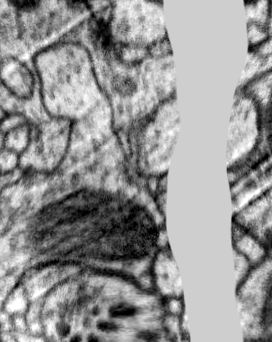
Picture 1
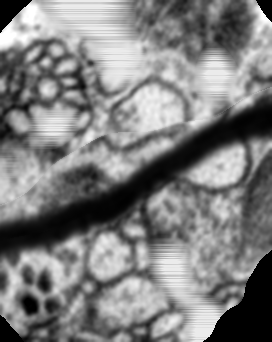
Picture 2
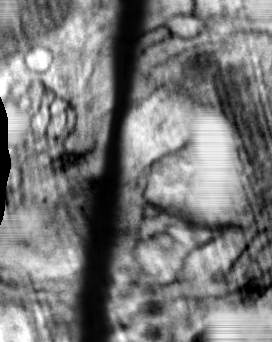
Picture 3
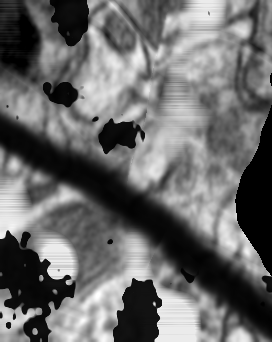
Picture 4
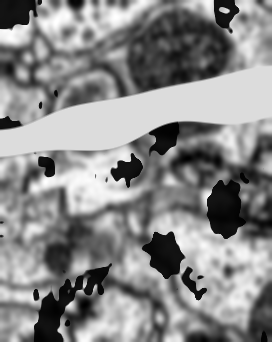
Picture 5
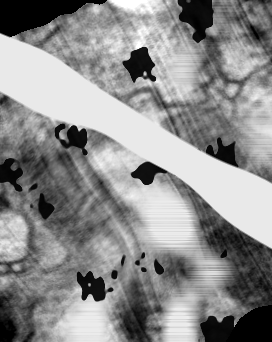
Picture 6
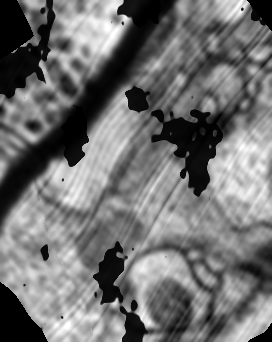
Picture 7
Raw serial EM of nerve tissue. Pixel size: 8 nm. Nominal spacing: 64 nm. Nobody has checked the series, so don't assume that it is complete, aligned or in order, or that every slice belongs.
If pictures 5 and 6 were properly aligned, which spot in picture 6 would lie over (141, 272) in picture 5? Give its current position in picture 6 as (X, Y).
(50, 241)

